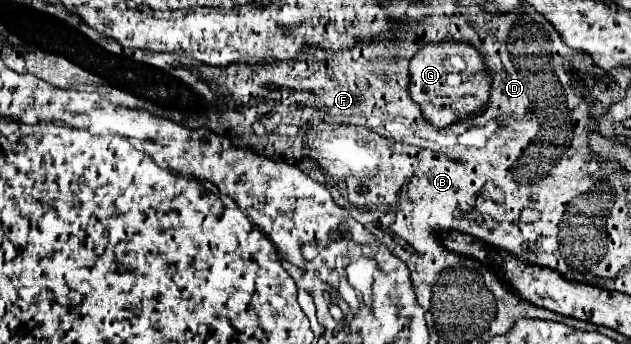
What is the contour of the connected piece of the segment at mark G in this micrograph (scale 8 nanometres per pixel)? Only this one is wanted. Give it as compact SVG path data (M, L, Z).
M463 41L421 45L409 61L409 97L421 107L423 117L437 129L479 115L491 95L491 75L479 51Z

